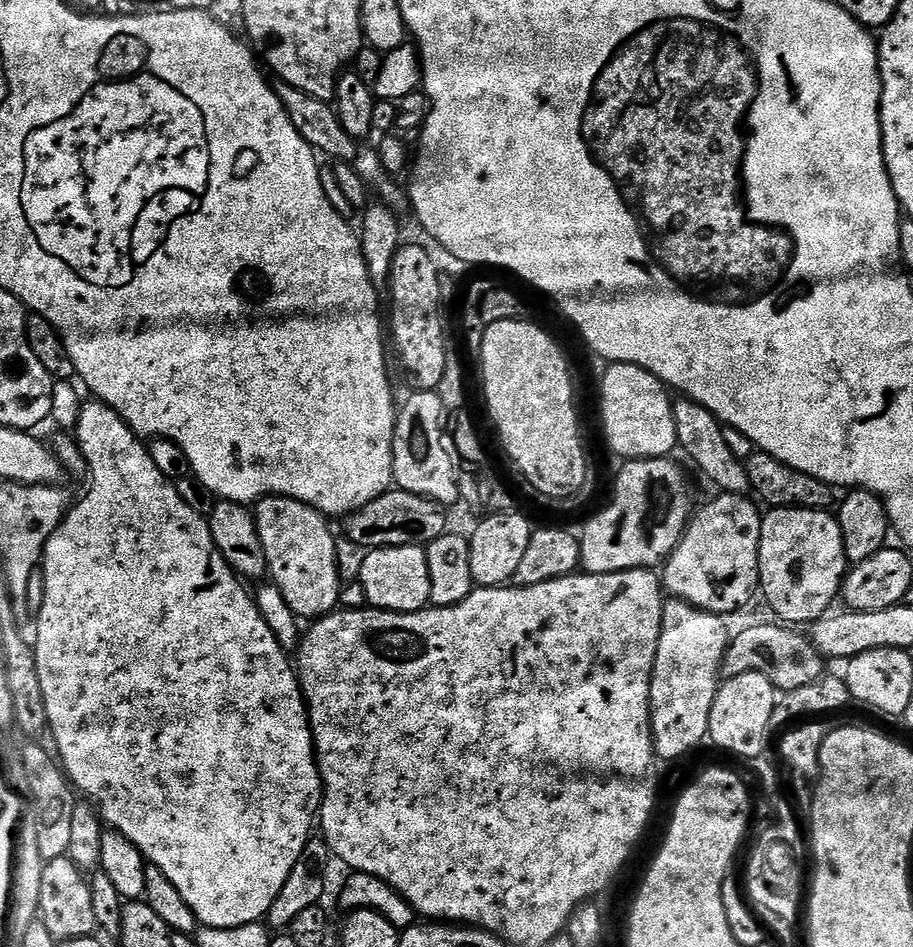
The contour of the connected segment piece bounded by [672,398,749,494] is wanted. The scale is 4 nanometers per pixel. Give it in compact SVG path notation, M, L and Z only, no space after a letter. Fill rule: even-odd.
M687 398L677 399L673 403L672 413L679 451L684 451L700 467L701 474L716 487L716 490L724 494L747 493L749 486L744 461L730 454L723 437L725 425L720 423L720 419L710 410L706 410L706 406Z

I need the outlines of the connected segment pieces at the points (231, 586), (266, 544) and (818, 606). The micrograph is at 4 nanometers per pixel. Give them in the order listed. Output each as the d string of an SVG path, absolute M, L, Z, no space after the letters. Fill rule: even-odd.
M99 402L85 403L80 410L80 417L74 429L74 439L80 446L80 453L84 456L87 475L92 475L92 489L73 503L64 516L64 521L54 530L52 537L44 547L42 567L44 569L44 597L42 598L42 610L35 617L36 640L34 639L34 651L36 653L36 665L38 666L38 682L42 682L42 698L46 698L46 718L48 719L48 732L56 743L55 755L58 757L64 772L72 782L72 787L81 797L98 805L100 819L113 832L121 832L144 856L148 864L158 866L174 886L178 886L178 894L186 901L186 906L194 910L197 925L205 928L230 928L246 926L248 923L261 923L267 917L270 906L274 906L274 898L282 894L282 886L286 886L286 878L290 878L290 870L298 863L298 857L302 850L313 839L314 825L318 820L320 802L324 799L324 784L320 781L320 765L316 763L316 749L312 742L312 726L308 722L308 705L304 703L304 691L300 689L297 669L290 661L289 653L284 652L274 638L274 633L267 626L266 621L259 613L253 593L247 592L245 581L233 572L231 566L222 558L218 546L214 546L214 534L210 534L210 526L203 515L199 516L190 505L184 501L184 496L179 492L177 485L154 466L154 458L150 458L148 445L136 431L126 423L118 413L110 406Z
M266 496L257 500L254 515L262 550L266 550L268 576L282 592L293 614L301 621L311 622L337 611L342 581L335 558L337 537L332 536L329 517L285 496Z
M773 508L765 511L762 516L762 534L760 535L760 583L758 585L759 591L764 592L764 596L768 599L768 604L777 612L781 621L787 622L792 626L805 626L811 625L813 622L820 619L829 611L828 608L842 592L842 585L846 573L849 571L850 565L846 558L846 550L844 549L844 543L842 542L842 530L840 529L839 519L831 511L825 510L819 512L818 510L806 510L805 508Z

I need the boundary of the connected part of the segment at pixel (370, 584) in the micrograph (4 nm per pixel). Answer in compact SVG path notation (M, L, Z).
M407 544L393 548L374 548L369 551L358 581L363 590L367 603L373 608L380 608L384 612L421 612L430 604L430 570L426 562L426 551L423 547Z

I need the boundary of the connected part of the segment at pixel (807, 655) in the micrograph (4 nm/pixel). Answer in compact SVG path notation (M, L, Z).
M783 623L752 624L740 633L733 635L728 641L728 649L720 667L721 681L738 678L738 674L757 672L770 678L772 685L781 693L798 690L798 686L810 686L810 682L820 679L825 675L825 657L812 644L803 631Z

